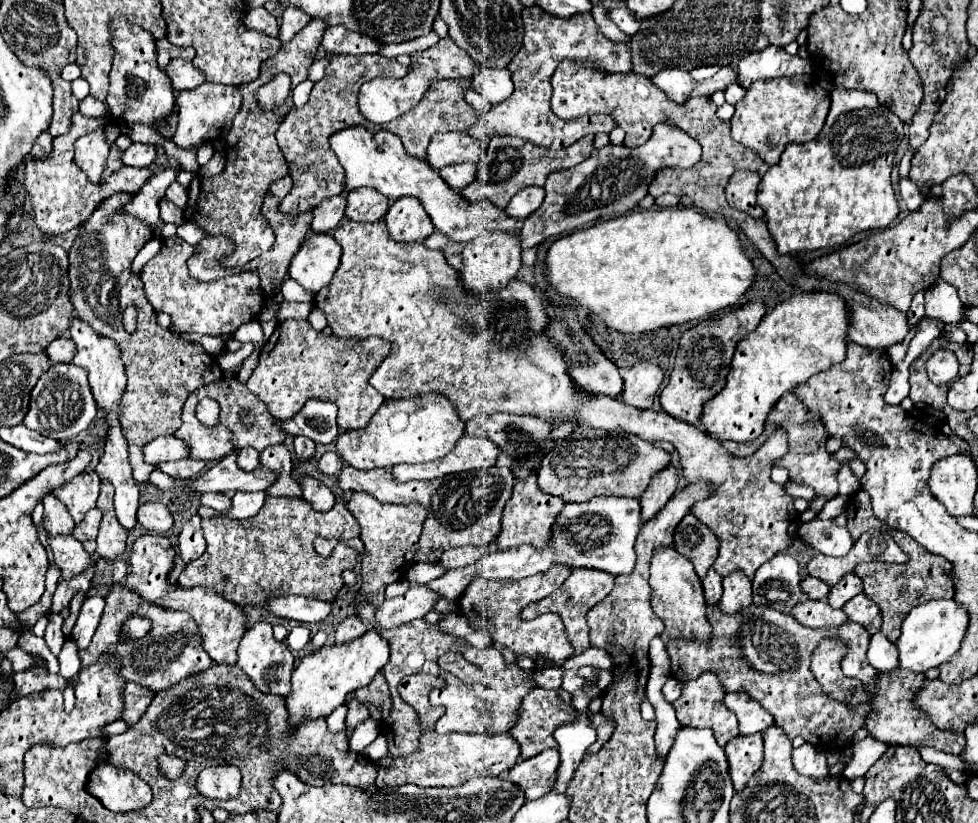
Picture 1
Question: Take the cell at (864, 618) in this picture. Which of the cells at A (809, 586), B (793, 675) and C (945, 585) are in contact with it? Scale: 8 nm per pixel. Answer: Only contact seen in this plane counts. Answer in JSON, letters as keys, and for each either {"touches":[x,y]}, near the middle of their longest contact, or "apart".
{"A":"apart","B":{"touches":[860,625]},"C":{"touches":[876,605]}}

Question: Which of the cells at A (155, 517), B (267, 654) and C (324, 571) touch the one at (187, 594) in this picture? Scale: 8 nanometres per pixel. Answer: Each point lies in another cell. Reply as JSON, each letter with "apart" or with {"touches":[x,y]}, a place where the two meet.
{"A":{"touches":[156,533]},"B":{"touches":[238,646]},"C":{"touches":[210,587]}}

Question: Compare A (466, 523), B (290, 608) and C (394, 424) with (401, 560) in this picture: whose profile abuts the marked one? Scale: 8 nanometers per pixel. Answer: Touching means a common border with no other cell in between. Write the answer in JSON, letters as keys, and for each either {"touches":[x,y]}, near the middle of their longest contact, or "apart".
{"A":{"touches":[401,503]},"B":"apart","C":"apart"}

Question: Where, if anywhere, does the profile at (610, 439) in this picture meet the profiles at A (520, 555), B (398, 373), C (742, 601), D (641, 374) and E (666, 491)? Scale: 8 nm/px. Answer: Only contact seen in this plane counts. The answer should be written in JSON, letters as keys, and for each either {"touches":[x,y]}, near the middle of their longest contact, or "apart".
{"A":{"touches":[602,495]},"B":{"touches":[621,430]},"C":"apart","D":"apart","E":{"touches":[650,479]}}

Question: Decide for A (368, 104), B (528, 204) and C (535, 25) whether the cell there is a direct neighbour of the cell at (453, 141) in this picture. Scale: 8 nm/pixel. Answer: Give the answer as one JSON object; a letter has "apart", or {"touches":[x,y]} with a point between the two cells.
{"A":"apart","B":"apart","C":{"touches":[475,138]}}

